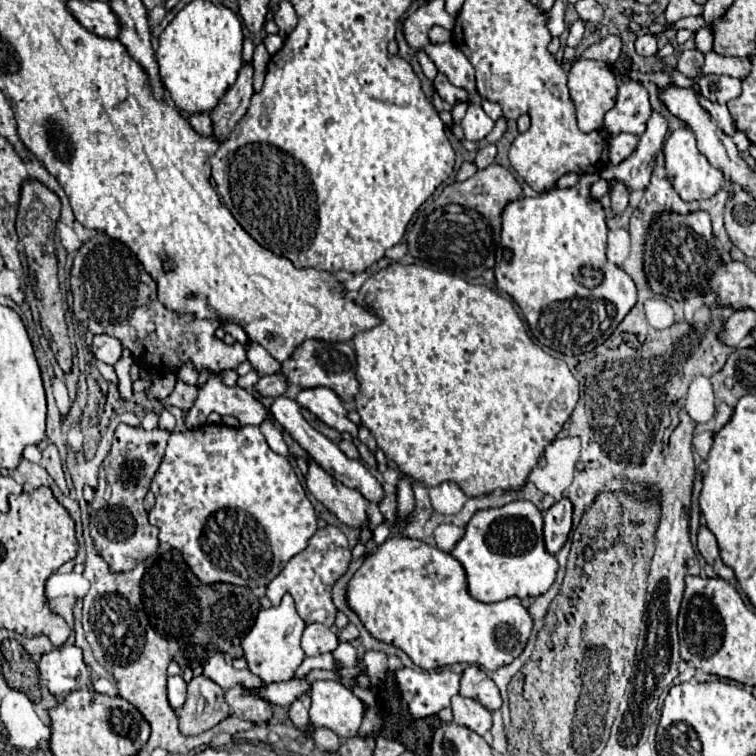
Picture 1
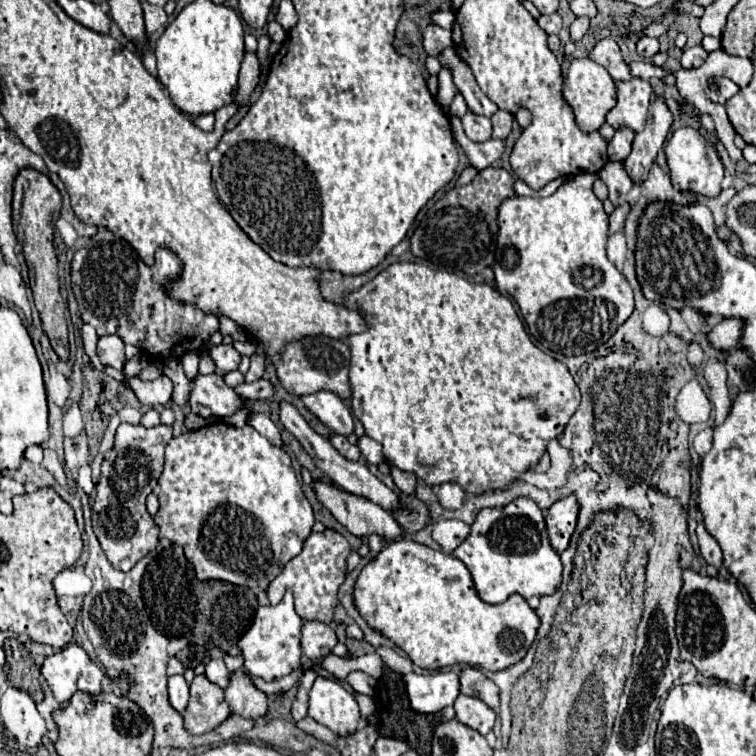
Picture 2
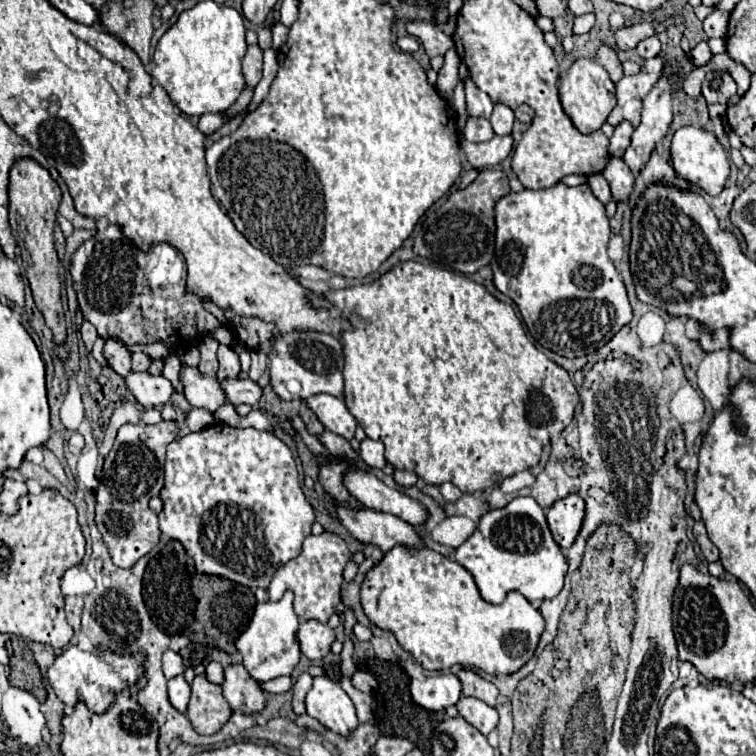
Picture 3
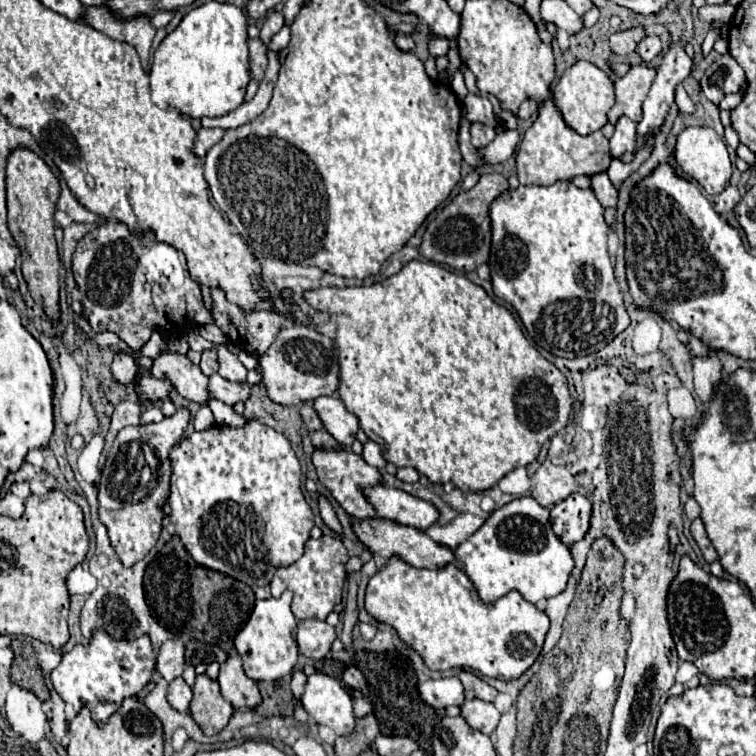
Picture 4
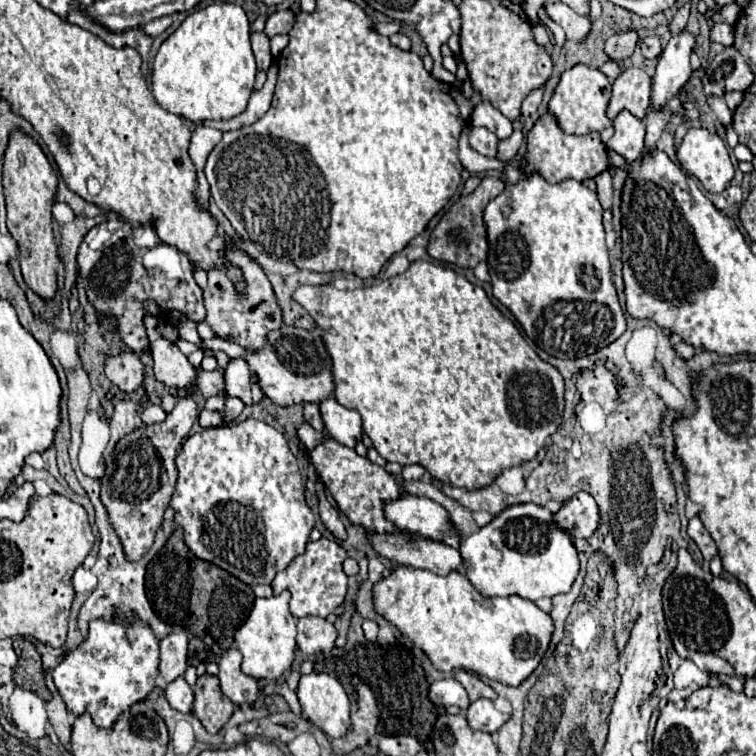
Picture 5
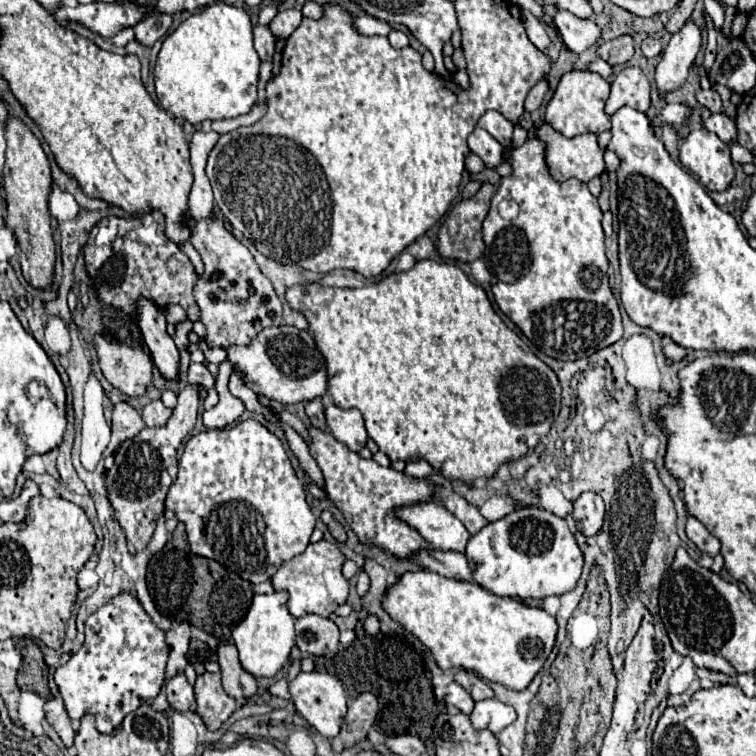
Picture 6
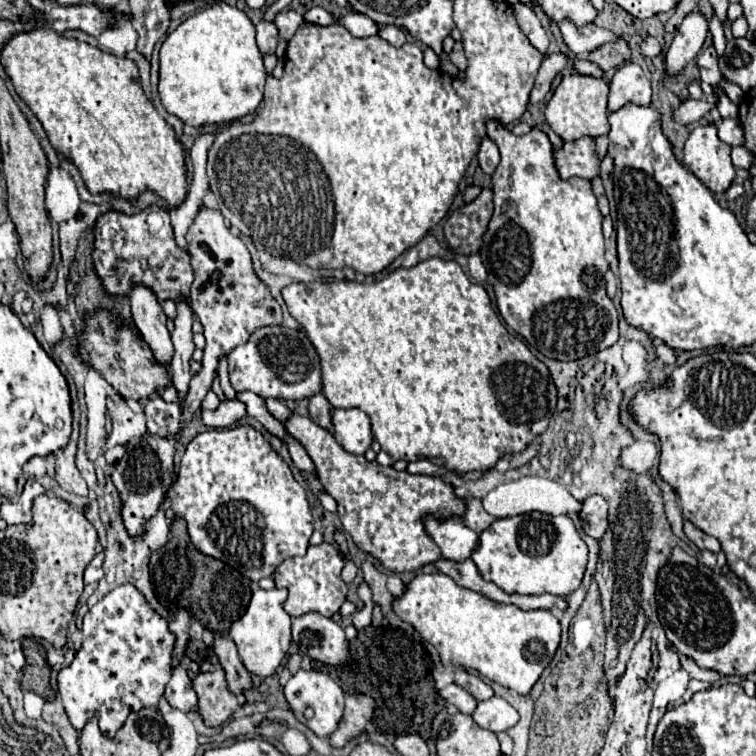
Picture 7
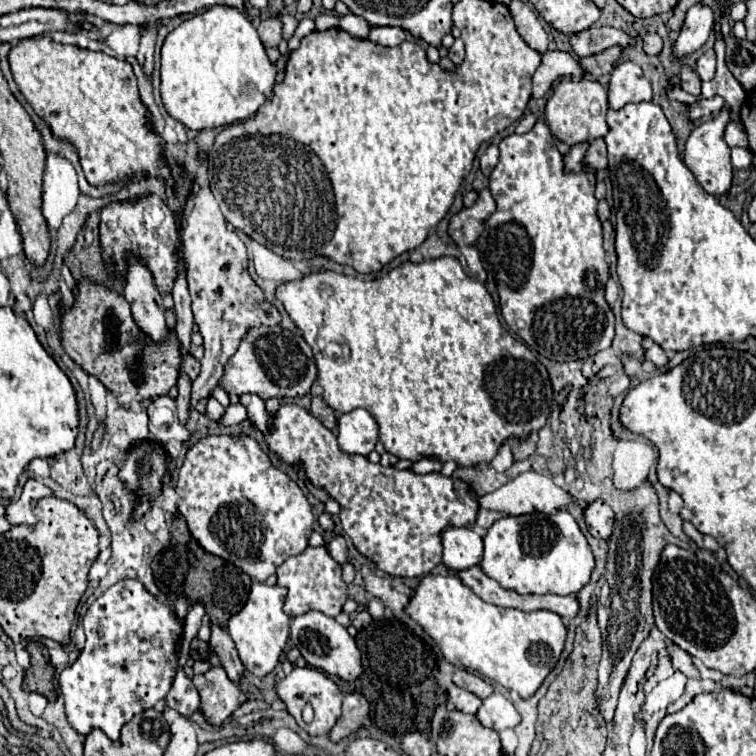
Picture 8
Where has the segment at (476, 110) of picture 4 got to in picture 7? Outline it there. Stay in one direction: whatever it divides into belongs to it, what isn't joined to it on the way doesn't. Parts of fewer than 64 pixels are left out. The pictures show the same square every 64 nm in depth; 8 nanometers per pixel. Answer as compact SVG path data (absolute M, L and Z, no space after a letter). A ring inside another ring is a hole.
M488 118L486 134L498 144L502 162L492 174L494 214L484 234L480 256L490 268L490 284L494 286L496 306L502 318L512 330L524 336L530 346L554 360L578 360L612 346L620 338L618 312L606 294L604 274L608 270L608 262L604 258L602 214L590 182L580 178L562 180L558 176L552 142L538 128L532 128L526 136L518 138L502 122ZM508 200L518 206L518 214L512 220L500 212L502 204Z

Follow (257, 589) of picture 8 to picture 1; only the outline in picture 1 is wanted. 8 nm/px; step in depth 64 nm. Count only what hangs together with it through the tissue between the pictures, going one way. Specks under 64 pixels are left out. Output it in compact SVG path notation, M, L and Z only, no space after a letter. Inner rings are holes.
M284 596L280 606L272 606L268 610L260 610L254 628L250 630L250 634L242 640L242 650L244 650L244 658L248 662L248 670L258 676L260 680L264 680L266 684L270 682L280 682L280 680L290 680L296 672L296 668L302 664L304 660L304 652L300 648L300 636L304 630L304 620L298 616L296 606L292 596Z

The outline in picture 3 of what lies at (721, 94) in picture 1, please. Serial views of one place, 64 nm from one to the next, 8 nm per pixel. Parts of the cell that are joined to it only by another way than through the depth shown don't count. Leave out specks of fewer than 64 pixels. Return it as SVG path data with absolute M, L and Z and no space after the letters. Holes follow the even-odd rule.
M720 74L720 86L718 86L718 92L720 92L720 102L726 102L730 100L732 96L736 96L736 82L730 74Z

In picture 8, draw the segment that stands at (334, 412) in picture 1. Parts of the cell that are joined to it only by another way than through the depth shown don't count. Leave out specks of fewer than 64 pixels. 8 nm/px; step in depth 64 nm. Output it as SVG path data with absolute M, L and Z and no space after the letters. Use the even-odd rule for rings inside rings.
M356 408L338 416L338 444L346 454L368 456L378 442L378 428L370 412Z

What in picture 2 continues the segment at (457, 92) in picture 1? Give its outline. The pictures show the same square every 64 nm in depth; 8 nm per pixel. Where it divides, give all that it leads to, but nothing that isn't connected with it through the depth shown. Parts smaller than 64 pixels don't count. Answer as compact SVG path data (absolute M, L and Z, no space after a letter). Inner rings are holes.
M442 68L440 74L438 74L438 100L440 100L440 106L450 106L456 92L458 92L458 88L452 84L450 72L446 68Z

